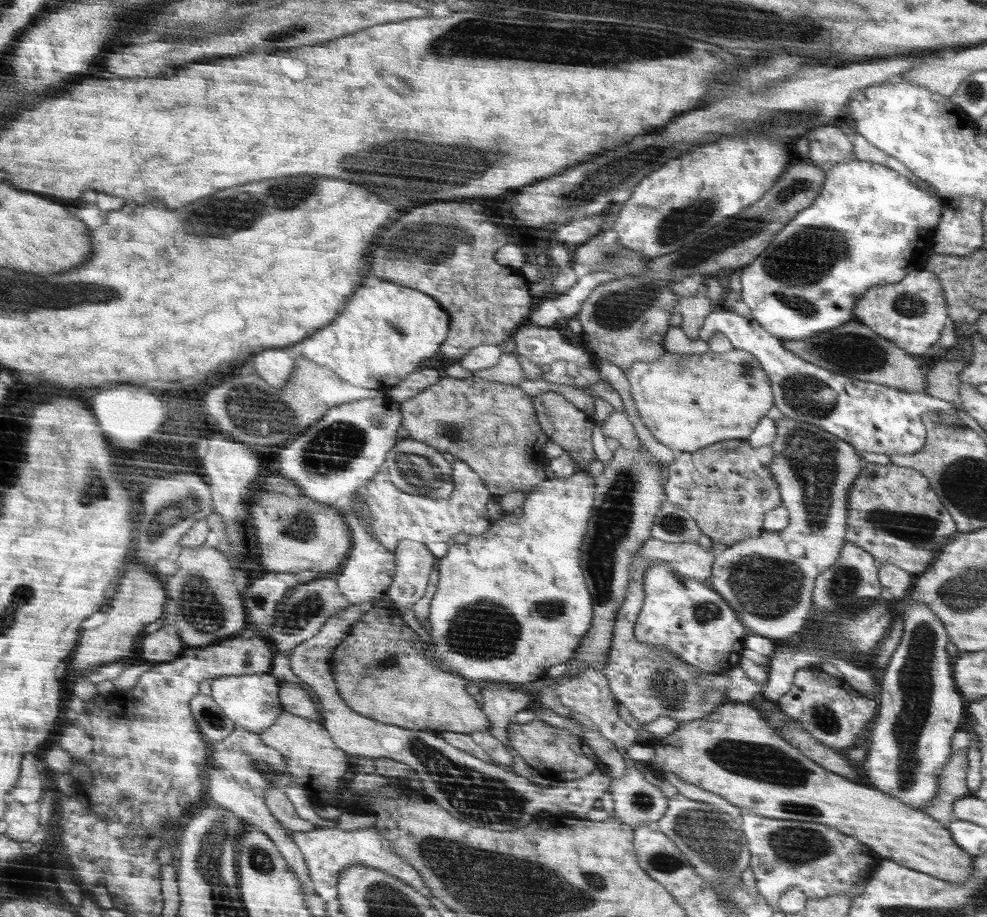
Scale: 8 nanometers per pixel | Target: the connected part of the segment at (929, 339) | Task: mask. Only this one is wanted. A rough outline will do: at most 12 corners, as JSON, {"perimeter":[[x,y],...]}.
{"perimeter":[[925,268],[869,289],[856,320],[918,357],[949,322]]}

